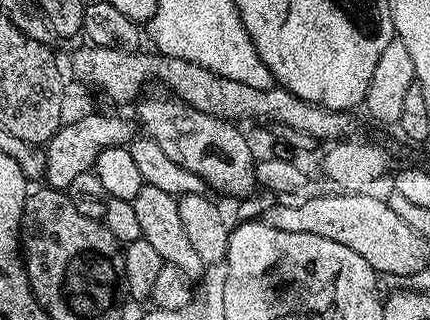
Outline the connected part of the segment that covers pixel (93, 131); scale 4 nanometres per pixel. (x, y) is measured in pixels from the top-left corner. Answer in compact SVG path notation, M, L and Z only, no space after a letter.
M89 112L86 116L71 121L70 124L69 121L62 123L61 129L43 148L45 153L44 183L51 188L67 190L77 175L92 169L93 163L99 158L99 154L103 154L103 150L132 145L139 128L132 119L130 120L124 120L121 116L108 116L105 112Z

